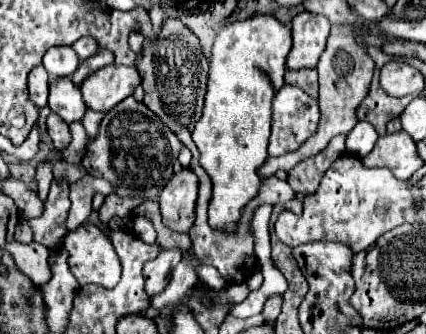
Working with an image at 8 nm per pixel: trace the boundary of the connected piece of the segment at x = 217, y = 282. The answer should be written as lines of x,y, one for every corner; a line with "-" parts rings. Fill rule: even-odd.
196,265
196,273
198,273
198,279
202,281
202,283
206,283
208,287
212,287
212,289
216,289
216,291
220,291
224,285
226,285
226,281
222,279
222,275
212,267
212,265

